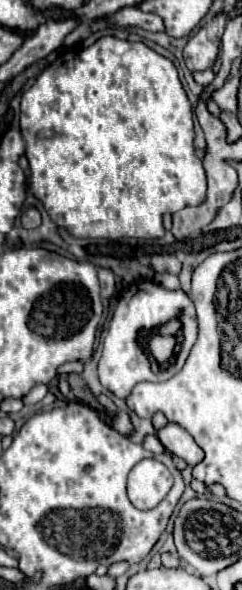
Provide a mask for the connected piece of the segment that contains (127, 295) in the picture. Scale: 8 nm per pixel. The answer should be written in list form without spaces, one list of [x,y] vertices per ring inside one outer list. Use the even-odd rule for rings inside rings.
[[[136,282],[132,284],[118,300],[116,308],[114,308],[114,316],[110,320],[108,326],[108,336],[104,340],[104,350],[102,350],[102,358],[98,362],[98,378],[100,384],[104,388],[108,388],[114,396],[118,398],[128,398],[132,388],[138,382],[164,382],[168,378],[172,378],[174,374],[178,374],[182,370],[182,366],[186,364],[192,346],[196,344],[198,338],[198,322],[196,322],[196,308],[192,304],[192,300],[182,292],[182,290],[166,290],[156,282]],[[172,318],[180,318],[182,320],[182,348],[176,356],[176,364],[168,366],[168,370],[152,370],[152,364],[146,356],[146,352],[142,350],[142,346],[138,346],[138,332],[144,330],[152,330],[152,328],[160,328],[162,324],[166,324]]]

